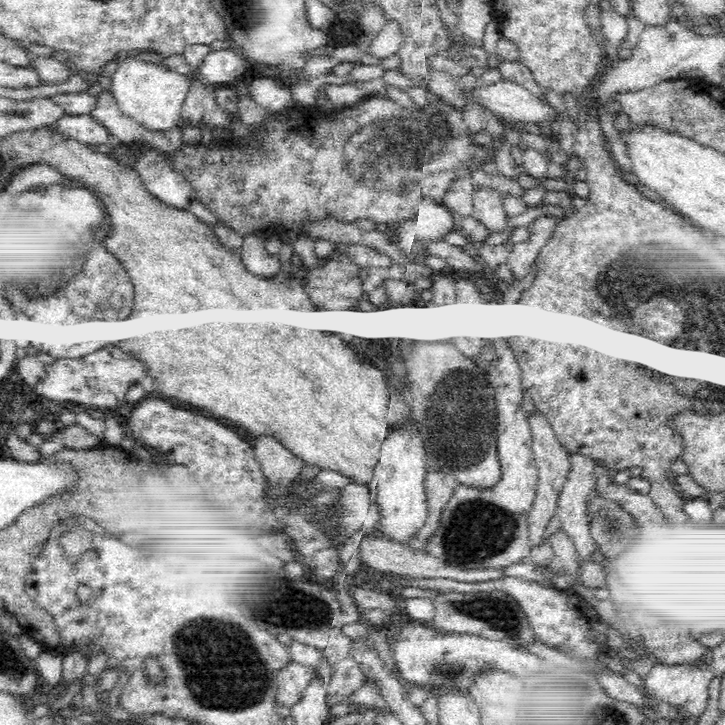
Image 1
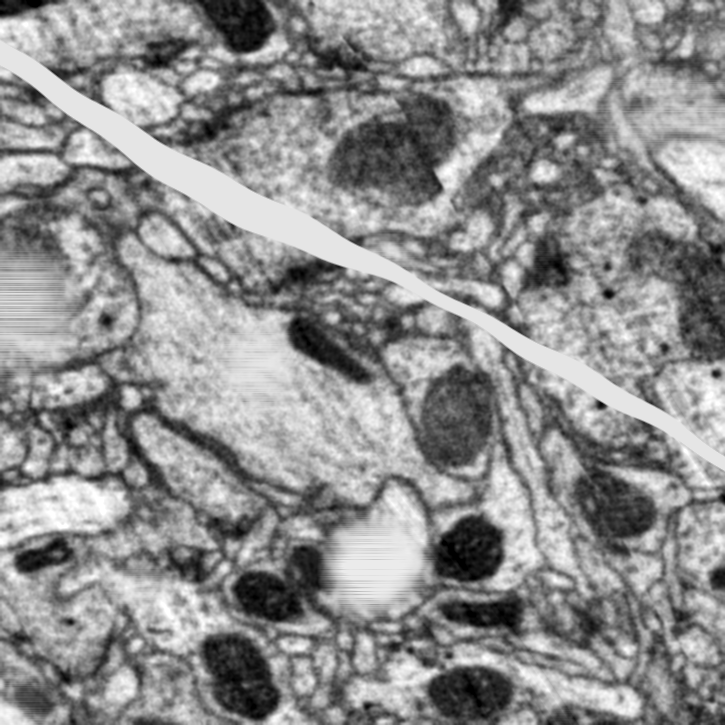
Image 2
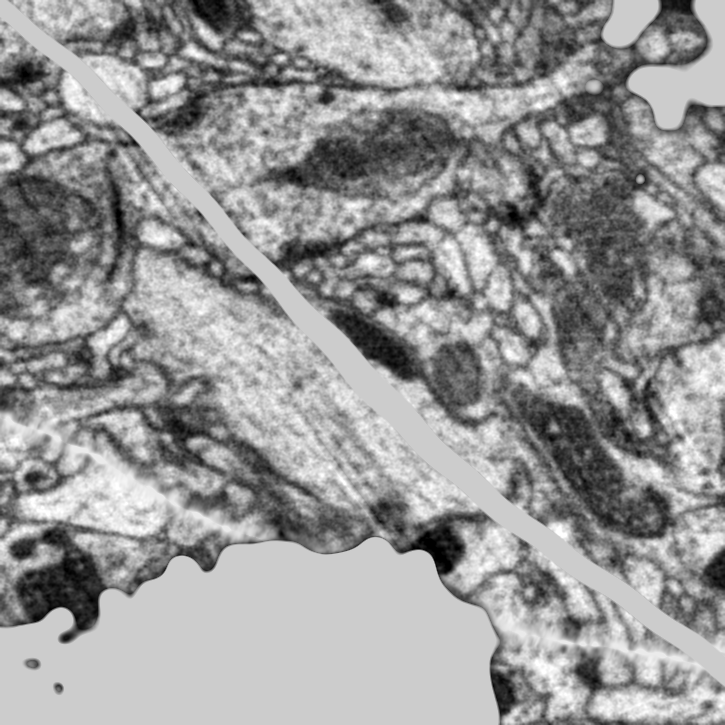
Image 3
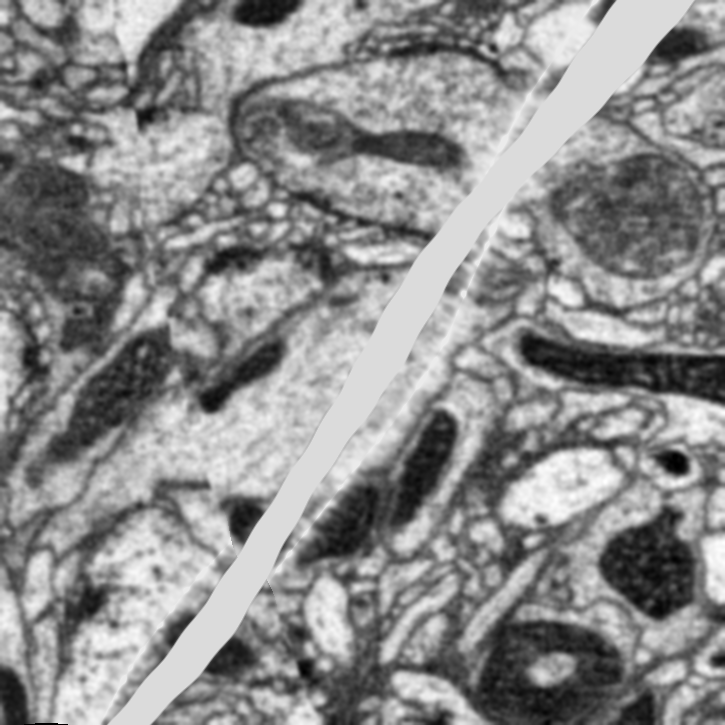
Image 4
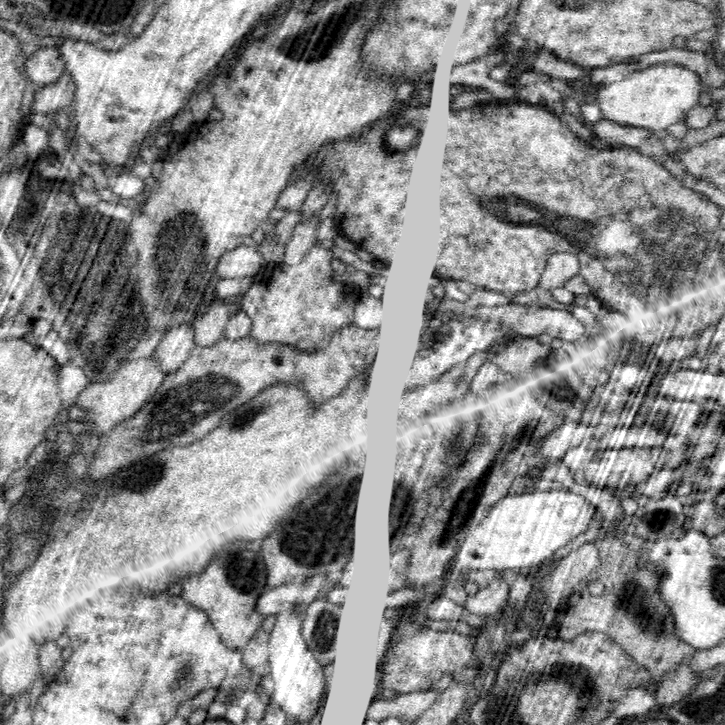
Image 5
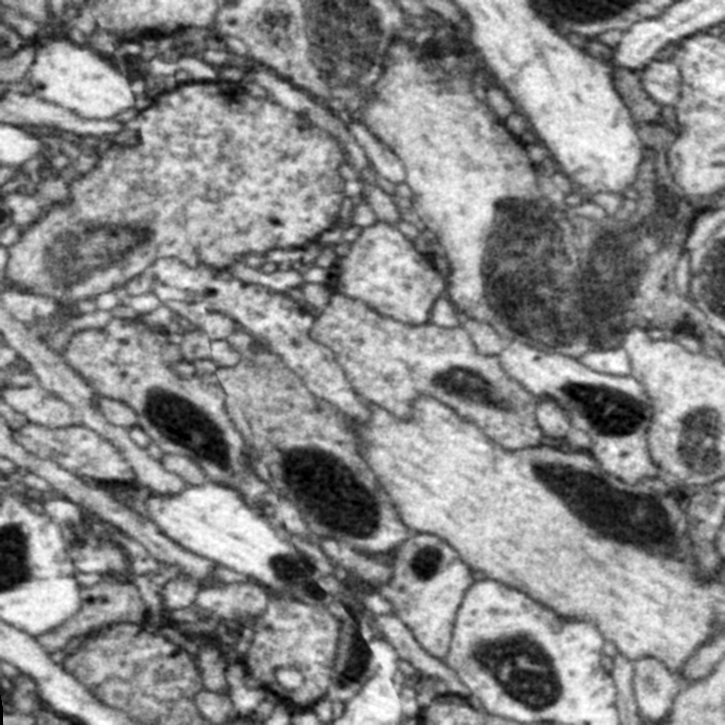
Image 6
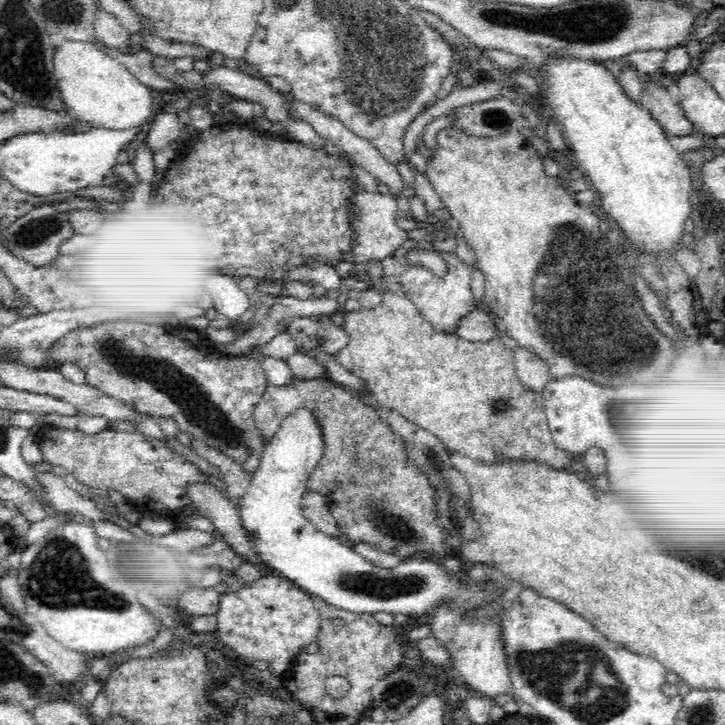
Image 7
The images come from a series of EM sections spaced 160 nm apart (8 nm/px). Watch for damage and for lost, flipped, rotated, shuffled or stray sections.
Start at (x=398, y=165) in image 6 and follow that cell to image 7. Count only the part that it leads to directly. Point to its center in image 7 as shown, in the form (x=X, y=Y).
(x=353, y=49)

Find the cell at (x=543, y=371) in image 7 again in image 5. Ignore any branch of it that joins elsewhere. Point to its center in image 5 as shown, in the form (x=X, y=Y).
(x=208, y=327)

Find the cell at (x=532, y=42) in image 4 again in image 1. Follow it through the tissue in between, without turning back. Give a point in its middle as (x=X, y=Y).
(x=154, y=98)

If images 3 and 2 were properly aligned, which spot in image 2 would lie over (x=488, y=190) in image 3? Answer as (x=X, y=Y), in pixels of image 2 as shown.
(x=483, y=188)

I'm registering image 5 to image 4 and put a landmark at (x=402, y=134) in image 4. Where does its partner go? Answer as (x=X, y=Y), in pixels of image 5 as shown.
(x=465, y=185)

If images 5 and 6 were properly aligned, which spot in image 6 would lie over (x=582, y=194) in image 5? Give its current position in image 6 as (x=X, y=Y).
(x=157, y=191)

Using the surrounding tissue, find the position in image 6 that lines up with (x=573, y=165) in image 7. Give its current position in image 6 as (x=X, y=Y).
(x=531, y=147)

